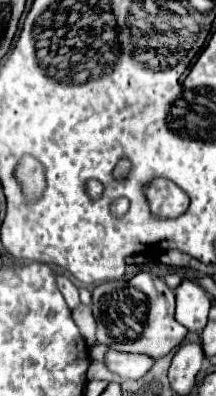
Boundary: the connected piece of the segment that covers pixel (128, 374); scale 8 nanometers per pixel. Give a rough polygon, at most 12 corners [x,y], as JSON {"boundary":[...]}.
{"boundary":[[110,349],[106,367],[122,379],[142,379],[154,359]]}

